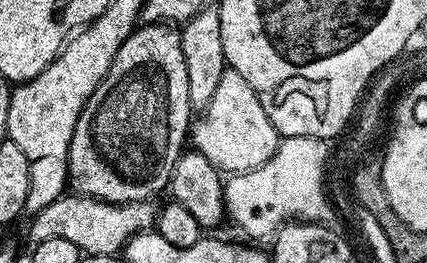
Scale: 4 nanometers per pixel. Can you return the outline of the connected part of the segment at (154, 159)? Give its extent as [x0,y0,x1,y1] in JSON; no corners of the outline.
[68,23,192,203]

